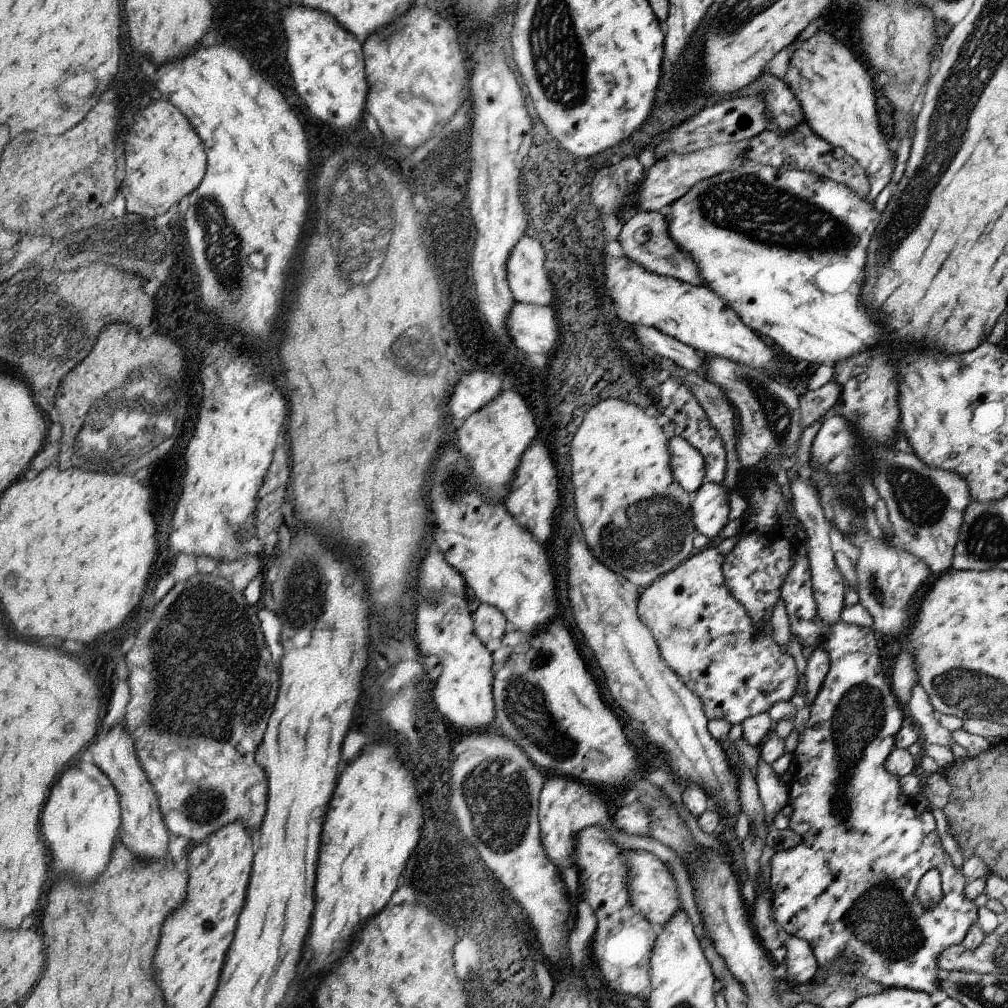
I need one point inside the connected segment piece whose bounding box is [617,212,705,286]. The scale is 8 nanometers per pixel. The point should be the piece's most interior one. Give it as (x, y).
(644, 239)

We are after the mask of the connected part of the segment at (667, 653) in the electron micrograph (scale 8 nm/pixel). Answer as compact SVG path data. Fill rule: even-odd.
M705 548L685 560L667 576L661 576L649 588L639 590L637 616L653 634L663 662L683 680L683 684L699 696L707 720L721 718L725 722L741 724L745 718L769 712L777 702L789 702L797 692L797 670L789 654L781 654L771 640L771 624L757 630L747 610L729 594L723 584L723 554L717 548Z

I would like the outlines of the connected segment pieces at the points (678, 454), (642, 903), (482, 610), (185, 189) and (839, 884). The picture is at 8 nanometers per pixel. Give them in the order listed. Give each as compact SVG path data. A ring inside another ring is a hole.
M681 436L669 438L667 444L671 454L671 470L677 484L681 484L681 488L689 494L697 492L705 484L705 458Z
M625 850L625 858L629 864L629 900L633 902L635 910L641 916L645 916L651 924L663 926L677 912L681 912L675 882L671 878L671 874L667 872L665 864L657 856L649 854L645 850Z
M477 604L475 612L473 612L473 628L477 638L481 638L483 644L491 642L491 640L499 640L505 636L505 632L509 630L507 618L501 610L497 610L491 604Z
M153 100L145 108L123 110L123 120L125 128L119 140L123 144L125 176L119 192L125 198L125 210L143 218L169 216L181 196L195 192L199 186L205 172L203 144L185 116L165 100Z
M801 544L795 552L795 564L793 564L793 570L789 572L789 576L785 578L783 582L783 588L781 588L781 602L785 606L785 612L787 612L787 622L791 626L791 634L799 636L799 644L801 648L805 648L805 642L811 644L811 648L817 646L817 640L823 638L823 650L827 652L829 656L829 672L823 680L823 686L821 686L821 692L817 694L815 702L809 706L809 718L805 722L805 730L803 734L799 736L799 744L797 744L797 750L793 752L793 758L797 760L797 766L795 766L795 774L793 774L793 780L787 784L787 790L789 790L789 798L787 798L787 804L793 808L791 812L791 818L789 818L789 826L787 830L795 832L801 842L789 850L783 850L783 852L775 852L773 858L771 858L771 892L773 892L773 918L775 922L779 924L781 928L781 934L785 936L797 936L801 940L805 940L809 946L811 946L811 952L817 960L817 966L819 966L819 972L821 968L829 968L829 964L835 964L837 960L841 958L849 958L849 960L855 960L857 968L853 970L853 978L861 978L861 980L867 980L867 982L877 982L877 984L883 984L885 988L903 988L903 990L915 990L915 992L927 992L929 996L933 992L939 990L939 976L943 974L939 968L937 968L937 954L941 954L943 950L947 950L949 946L959 946L963 942L963 938L967 936L969 928L973 924L977 924L977 914L983 910L979 906L979 902L967 902L963 898L963 892L967 888L971 888L967 882L965 882L965 876L961 874L961 868L955 870L947 852L941 848L939 844L939 838L937 838L937 832L935 832L935 820L931 816L929 810L925 810L923 814L917 814L915 812L915 804L911 800L907 800L907 796L903 796L901 792L901 786L899 786L899 778L893 776L891 772L885 770L885 760L887 756L895 750L895 734L899 732L907 712L905 708L901 708L901 704L897 702L893 690L889 690L883 674L881 674L881 666L879 666L879 656L877 656L877 644L873 640L873 634L869 628L863 628L863 626L853 626L853 624L845 624L845 622L835 622L831 626L823 626L821 618L817 616L817 600L813 596L813 584L811 584L811 570L809 570L809 560L807 560L807 548L805 544ZM931 868L937 868L939 870L939 876L941 876L941 890L943 890L943 898L941 902L933 908L933 910L923 910L923 906L919 904L919 900L915 898L915 888L917 888L917 882L919 878L931 870Z

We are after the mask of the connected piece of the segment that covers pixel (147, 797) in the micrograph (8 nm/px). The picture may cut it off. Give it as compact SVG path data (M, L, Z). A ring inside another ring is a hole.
M115 724L105 738L89 744L89 754L93 764L113 782L115 790L121 796L121 842L139 858L159 858L167 852L167 824L159 806L159 798L153 794L153 784L145 776L141 762L135 752L133 736L123 730L121 724Z

